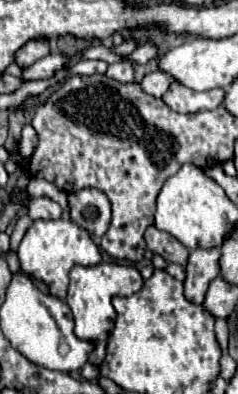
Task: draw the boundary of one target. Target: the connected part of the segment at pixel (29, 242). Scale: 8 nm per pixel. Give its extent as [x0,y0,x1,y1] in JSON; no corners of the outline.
[17,220,101,300]

